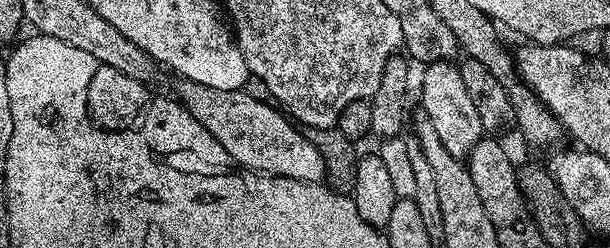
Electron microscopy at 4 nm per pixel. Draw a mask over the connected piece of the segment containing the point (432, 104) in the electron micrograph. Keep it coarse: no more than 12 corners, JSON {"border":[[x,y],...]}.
{"border":[[456,63],[424,65],[421,108],[447,154],[483,138]]}

